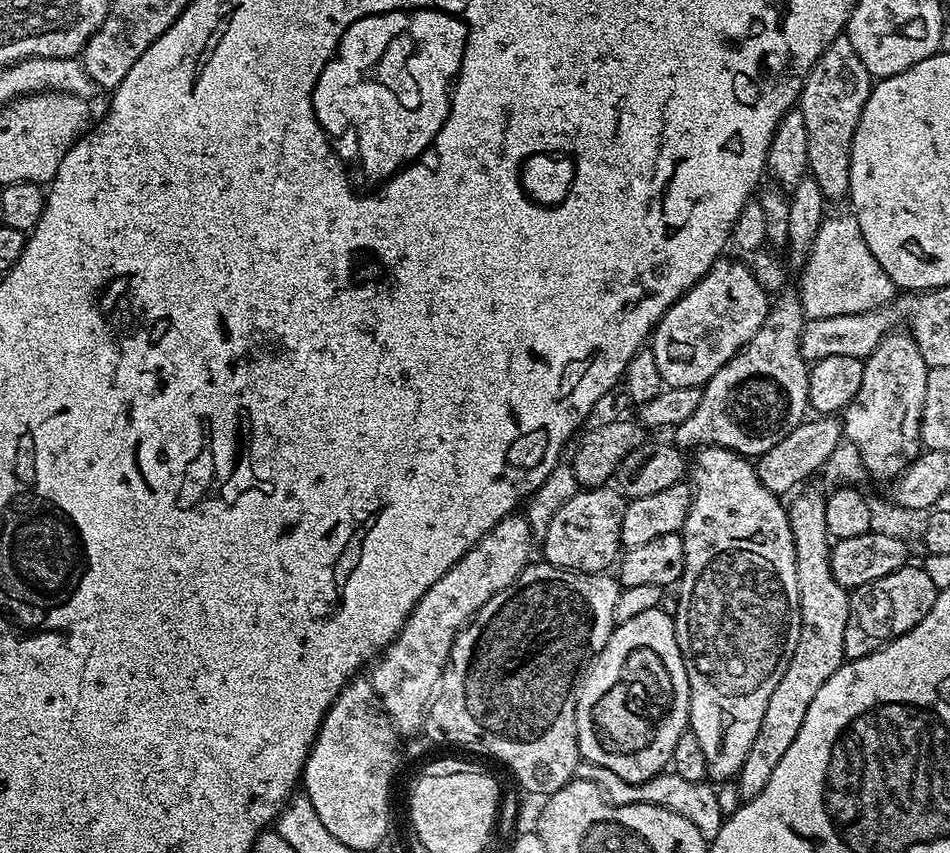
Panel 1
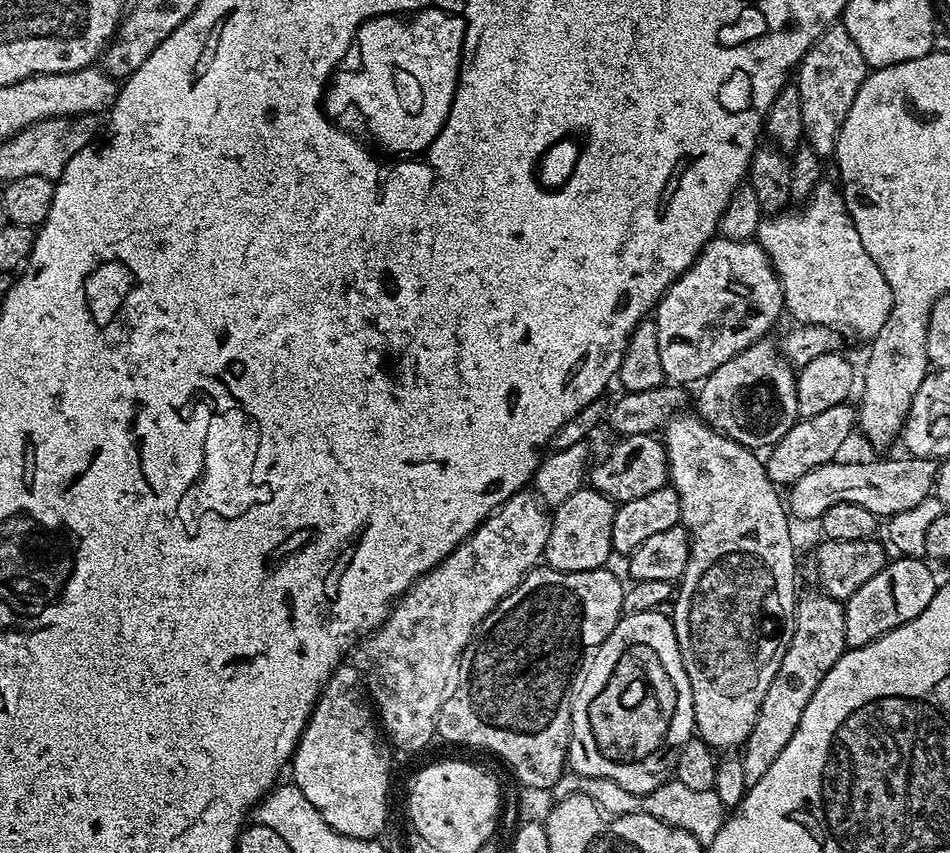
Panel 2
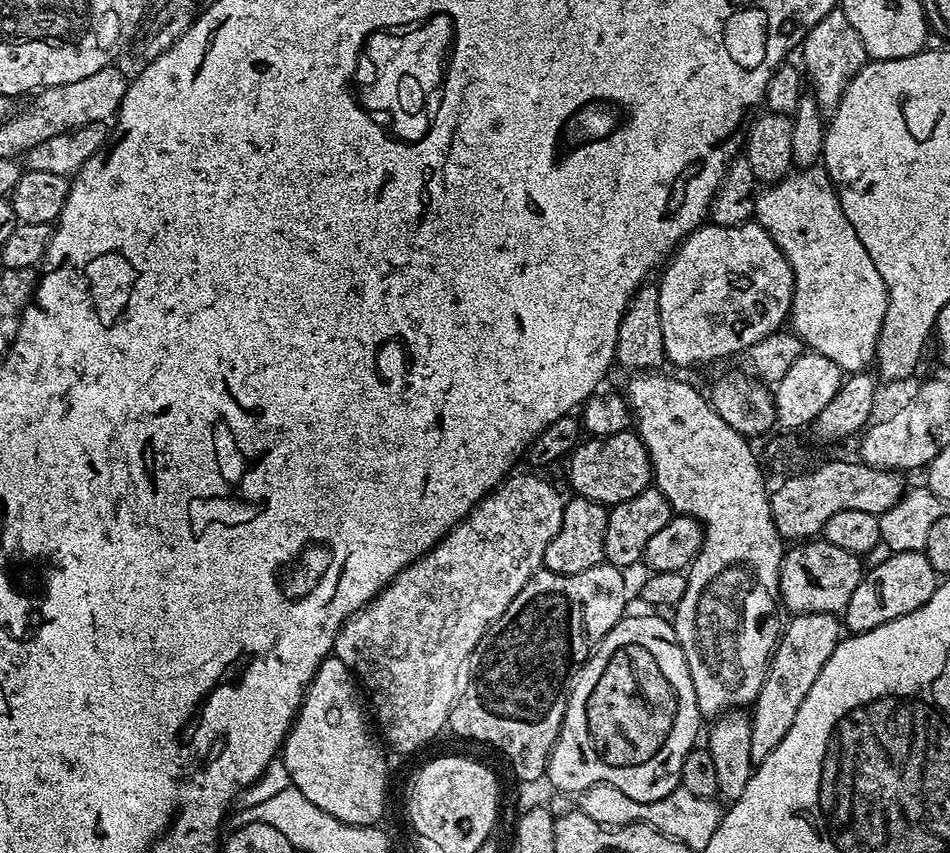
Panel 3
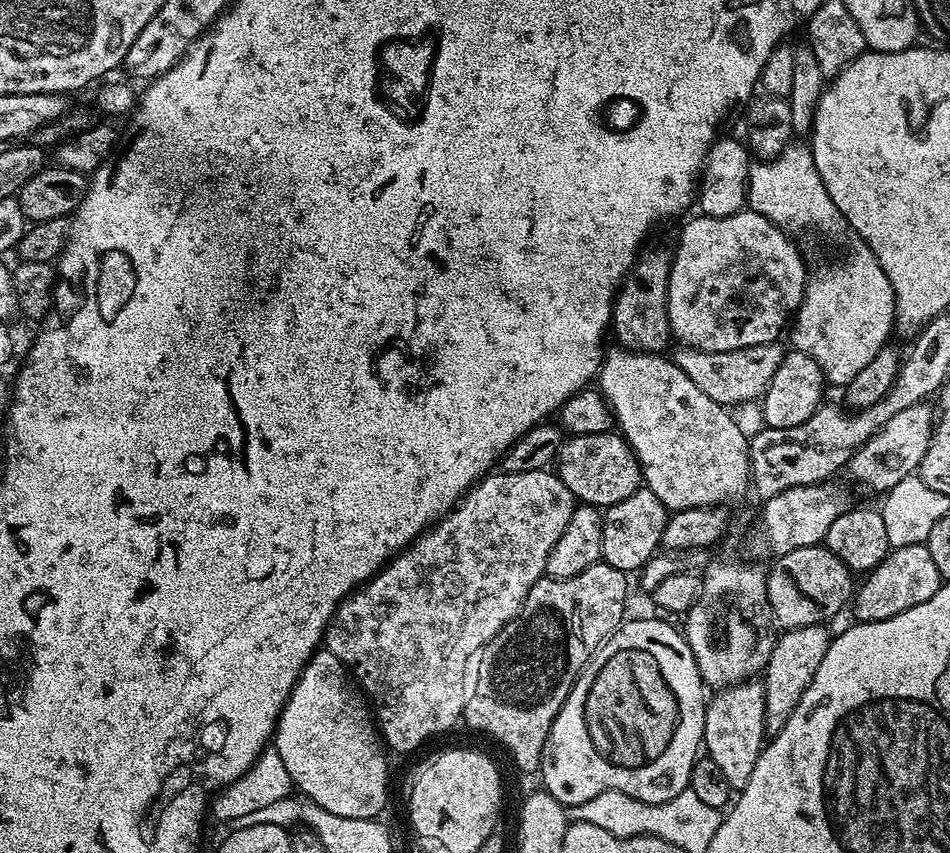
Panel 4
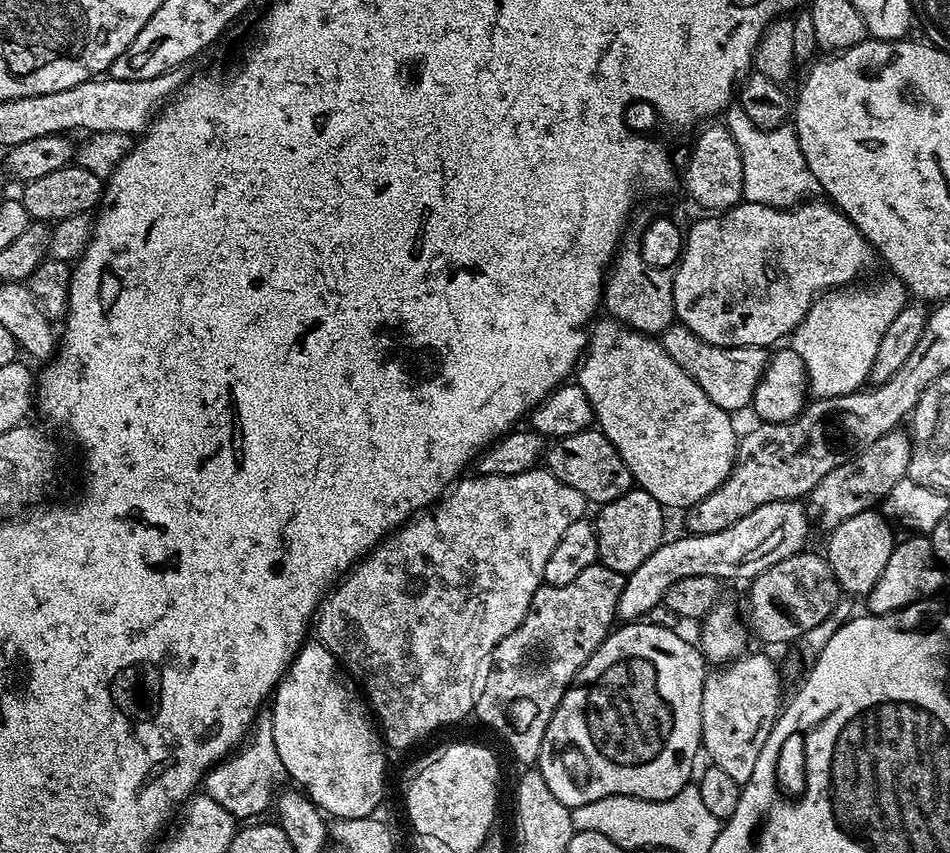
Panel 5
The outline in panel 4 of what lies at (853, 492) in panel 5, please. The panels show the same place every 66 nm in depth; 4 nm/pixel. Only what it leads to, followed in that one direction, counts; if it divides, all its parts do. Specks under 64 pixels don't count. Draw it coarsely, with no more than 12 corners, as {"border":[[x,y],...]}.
{"border":[[934,408],[894,414],[850,458],[860,484],[885,494],[919,469]]}

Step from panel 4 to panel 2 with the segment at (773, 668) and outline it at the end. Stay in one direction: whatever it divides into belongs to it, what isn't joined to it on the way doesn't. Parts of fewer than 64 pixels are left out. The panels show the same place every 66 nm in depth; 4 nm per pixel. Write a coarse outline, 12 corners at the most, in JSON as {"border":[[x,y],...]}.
{"border":[[797,599],[794,638],[739,759],[774,766],[846,651],[844,604]]}

